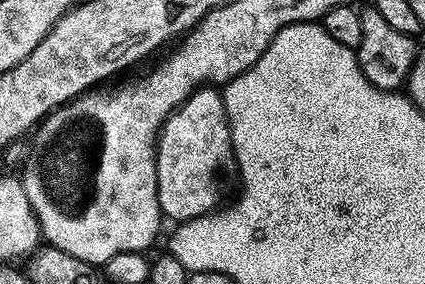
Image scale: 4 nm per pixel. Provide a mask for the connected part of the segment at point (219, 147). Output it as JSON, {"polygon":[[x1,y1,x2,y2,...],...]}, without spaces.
{"polygon":[[213,86,198,88,166,118,156,140,154,160,158,200,167,220,185,221,217,212,231,198,230,190,235,190,238,179,238,163,234,159,226,106]]}

